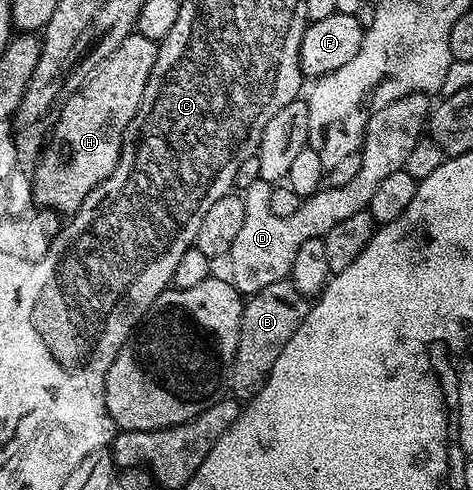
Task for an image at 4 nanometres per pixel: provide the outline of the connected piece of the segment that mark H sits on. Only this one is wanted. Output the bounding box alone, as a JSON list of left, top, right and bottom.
[33,32,158,215]

